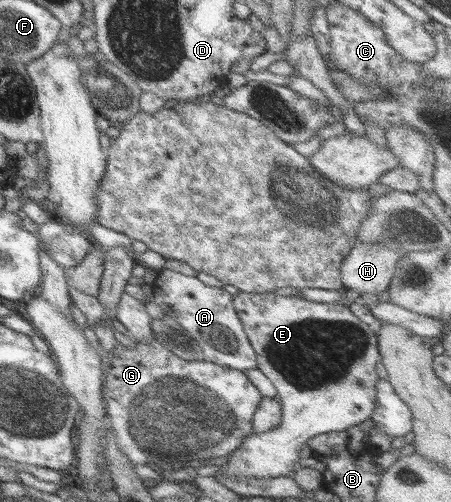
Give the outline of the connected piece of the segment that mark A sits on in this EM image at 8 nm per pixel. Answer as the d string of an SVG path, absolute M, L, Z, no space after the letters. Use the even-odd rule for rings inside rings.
M162 269L150 285L155 305L162 307L164 315L175 320L201 350L203 361L240 372L256 368L256 357L243 332L239 317L231 303L231 295L222 288L203 285L195 276L188 277Z

